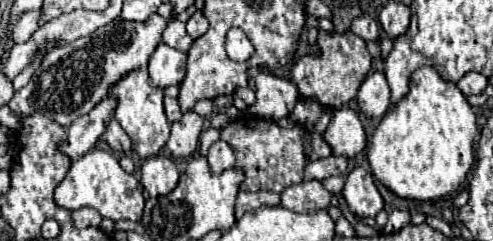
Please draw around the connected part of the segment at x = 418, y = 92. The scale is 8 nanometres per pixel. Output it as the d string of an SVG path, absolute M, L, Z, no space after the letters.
M419 67L411 75L407 95L375 127L367 159L375 179L395 195L417 201L439 199L465 181L473 165L475 135L475 113L457 85L445 81L433 67Z

